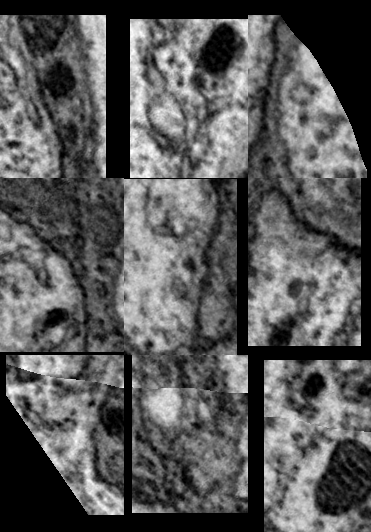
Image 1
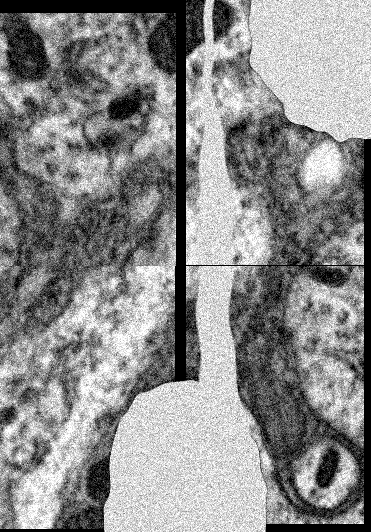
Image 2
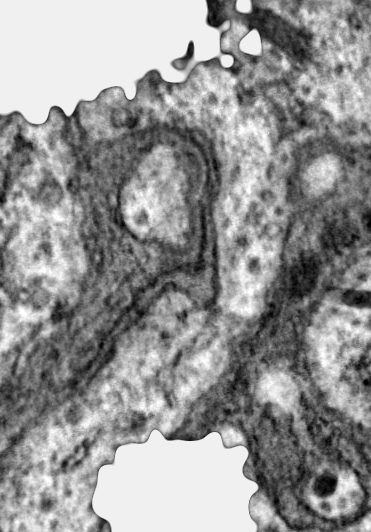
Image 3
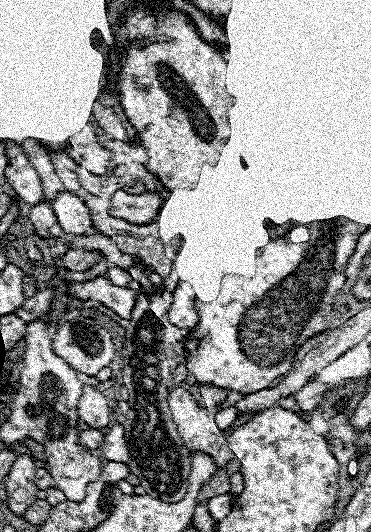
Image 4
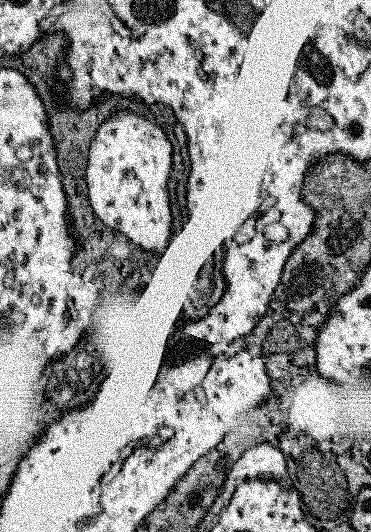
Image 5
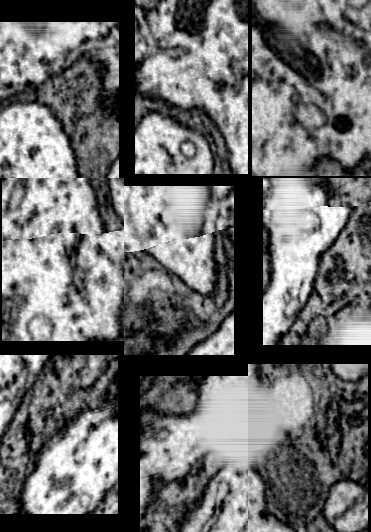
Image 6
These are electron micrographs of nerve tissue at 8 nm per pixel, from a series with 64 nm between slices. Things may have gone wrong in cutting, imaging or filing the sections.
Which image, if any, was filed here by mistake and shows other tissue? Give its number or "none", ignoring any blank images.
4

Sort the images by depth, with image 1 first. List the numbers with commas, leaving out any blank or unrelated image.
1, 2, 3, 5, 6

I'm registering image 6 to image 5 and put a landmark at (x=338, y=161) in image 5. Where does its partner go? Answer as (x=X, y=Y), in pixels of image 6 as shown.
(x=324, y=157)

